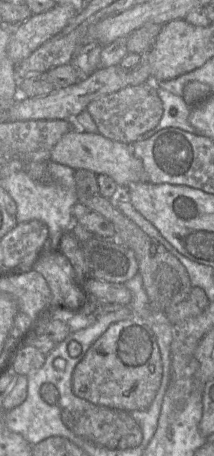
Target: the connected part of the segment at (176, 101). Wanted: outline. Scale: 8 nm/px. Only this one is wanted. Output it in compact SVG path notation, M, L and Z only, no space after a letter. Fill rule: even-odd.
M158 88L158 95L163 105L161 120L155 128L142 134L138 140L148 139L165 128L179 128L190 133L197 133L197 130L189 123L191 107L186 104L183 97L163 88Z

